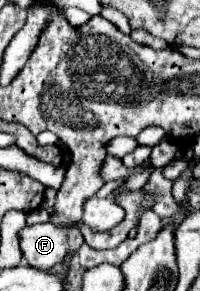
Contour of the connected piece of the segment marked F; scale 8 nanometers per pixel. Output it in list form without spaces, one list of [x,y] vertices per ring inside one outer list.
[[[52,222],[26,226],[20,232],[20,250],[24,260],[38,270],[52,270],[68,254],[82,246],[80,230],[74,226],[56,226]]]

